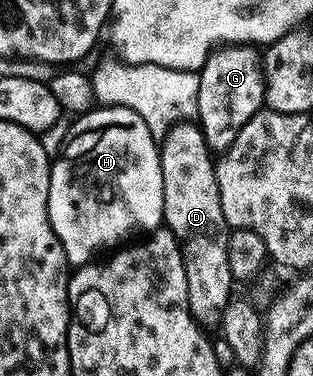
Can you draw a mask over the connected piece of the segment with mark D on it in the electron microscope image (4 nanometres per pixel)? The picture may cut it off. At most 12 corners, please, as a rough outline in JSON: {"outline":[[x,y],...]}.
{"outline":[[204,130],[159,146],[163,224],[188,306],[212,331],[233,300],[229,228]]}

